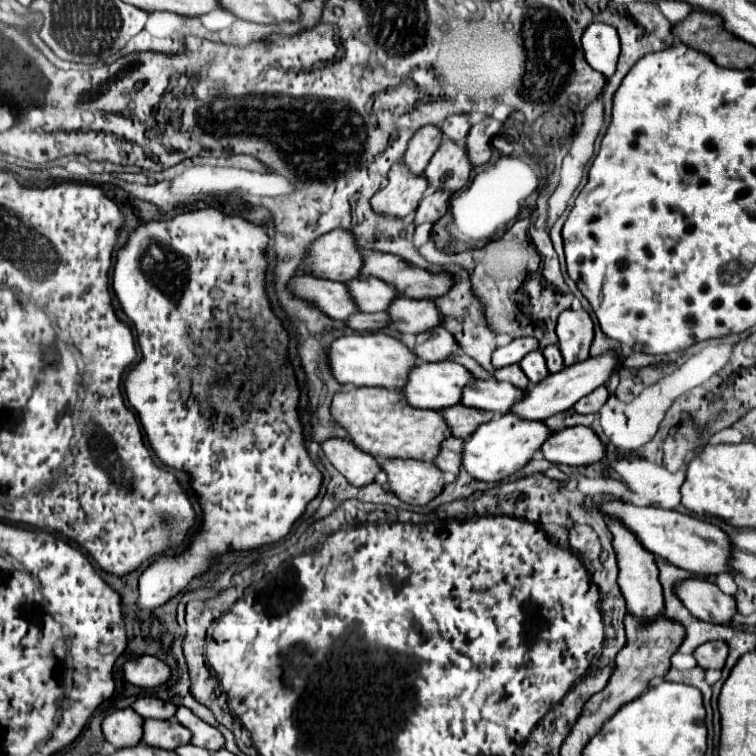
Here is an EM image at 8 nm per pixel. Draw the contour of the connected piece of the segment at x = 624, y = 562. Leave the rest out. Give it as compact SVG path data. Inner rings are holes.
M605 518L609 532L613 534L613 550L617 554L617 566L619 566L619 586L621 592L627 600L627 610L633 616L641 616L641 618L651 618L663 612L663 588L659 582L659 570L655 566L653 554L649 550L645 550L641 546L641 542L637 542L637 536L633 536L633 532L625 530L625 526L621 526L621 522L613 522L613 518Z

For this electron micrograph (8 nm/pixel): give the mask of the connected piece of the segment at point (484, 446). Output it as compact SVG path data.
M503 414L487 424L481 424L477 432L465 442L463 468L475 480L499 482L523 470L551 434L553 430L545 422L529 422L527 418L517 418L517 414Z

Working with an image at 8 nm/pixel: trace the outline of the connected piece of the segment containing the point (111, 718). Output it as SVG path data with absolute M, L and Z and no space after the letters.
M133 708L117 710L103 720L105 740L111 742L115 748L137 746L141 742L141 734L143 734L141 722L143 722L143 718L139 714L135 714Z

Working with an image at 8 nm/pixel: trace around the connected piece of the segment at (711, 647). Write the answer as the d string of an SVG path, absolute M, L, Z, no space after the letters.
M707 642L701 644L695 652L693 652L697 666L701 666L703 670L721 670L725 666L725 658L727 658L727 644L725 642Z

